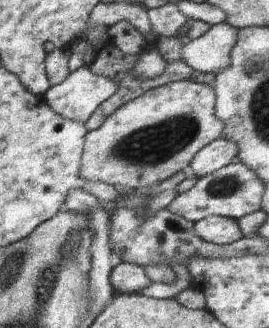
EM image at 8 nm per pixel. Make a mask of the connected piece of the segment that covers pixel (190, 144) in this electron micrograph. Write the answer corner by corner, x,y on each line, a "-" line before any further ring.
169,82
124,103
96,130
87,132
79,174
86,181
105,183
120,195
128,195
186,171
194,155
209,142
222,137
223,130
224,123
215,115
212,85

